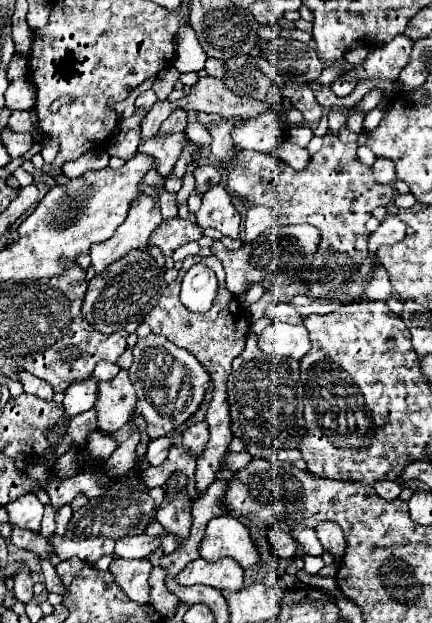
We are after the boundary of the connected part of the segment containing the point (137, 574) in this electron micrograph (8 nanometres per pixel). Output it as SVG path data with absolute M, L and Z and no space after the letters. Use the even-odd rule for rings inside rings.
M114 555L112 563L110 563L114 581L136 603L150 601L150 585L148 585L150 569L152 569L152 565L148 559L122 559L122 557Z

